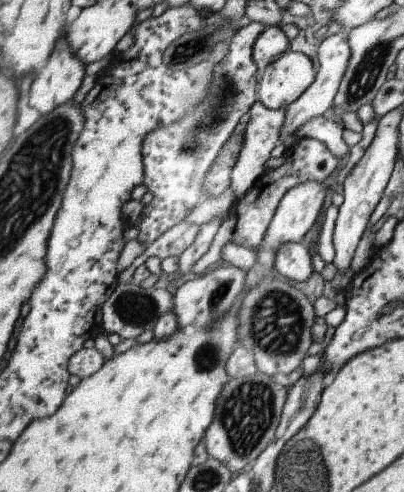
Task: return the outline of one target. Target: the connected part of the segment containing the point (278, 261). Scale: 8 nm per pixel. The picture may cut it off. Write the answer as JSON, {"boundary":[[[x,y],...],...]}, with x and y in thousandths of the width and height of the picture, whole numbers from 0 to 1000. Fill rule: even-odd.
{"boundary":[[[745,494],[696,498],[678,524],[678,545],[723,575],[760,569],[772,555],[772,528],[762,504]]]}

